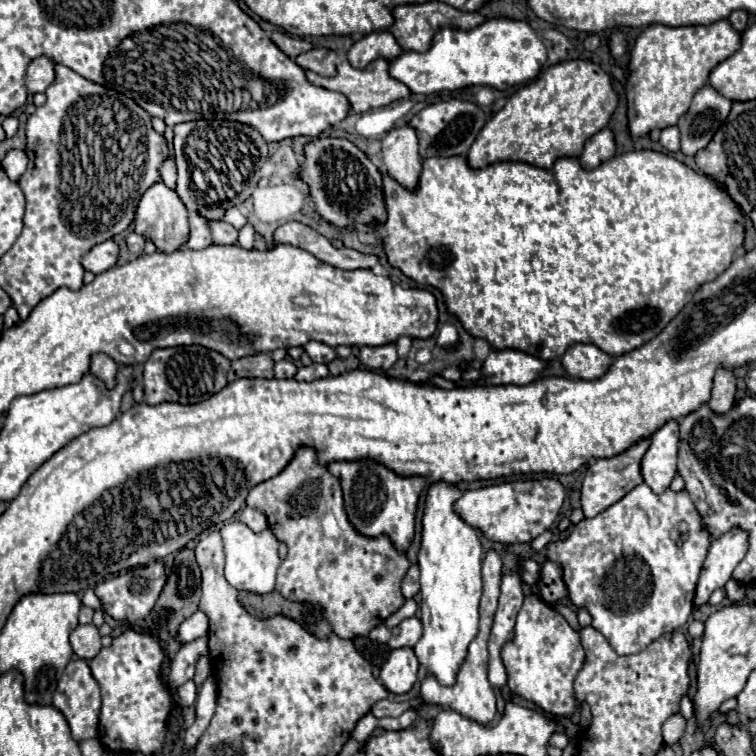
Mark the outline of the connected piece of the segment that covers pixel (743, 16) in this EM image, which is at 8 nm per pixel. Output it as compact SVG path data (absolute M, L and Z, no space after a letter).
M736 10L736 12L732 12L730 16L728 16L728 22L732 24L732 28L736 30L736 32L744 32L744 28L746 28L746 22L748 22L748 14L744 12L744 10Z

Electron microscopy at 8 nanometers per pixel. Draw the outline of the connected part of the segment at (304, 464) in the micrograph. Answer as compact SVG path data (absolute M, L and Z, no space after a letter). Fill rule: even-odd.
M298 448L292 462L286 466L284 472L274 476L272 480L266 480L250 490L246 504L250 508L260 510L268 518L268 526L274 532L274 536L288 546L288 556L278 568L278 580L276 590L292 600L292 602L312 602L320 604L328 616L328 622L336 636L340 638L354 638L354 636L368 636L370 630L378 624L382 624L392 612L396 612L404 604L404 596L400 592L400 582L410 568L410 562L406 554L396 552L392 542L386 536L380 538L366 538L360 536L352 524L348 524L348 518L344 516L344 502L342 502L342 490L336 476L328 472L326 466L318 464L316 452L312 448ZM332 512L336 516L340 534L336 538L330 538L324 534L322 520L324 516Z

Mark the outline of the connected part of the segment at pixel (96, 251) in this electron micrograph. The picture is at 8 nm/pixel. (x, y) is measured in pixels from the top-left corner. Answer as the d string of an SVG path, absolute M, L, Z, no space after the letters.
M106 240L106 242L94 246L94 248L84 256L82 264L84 264L86 270L90 270L90 272L94 272L94 274L100 274L100 272L110 270L110 268L118 262L118 252L120 252L118 244L116 244L114 240Z

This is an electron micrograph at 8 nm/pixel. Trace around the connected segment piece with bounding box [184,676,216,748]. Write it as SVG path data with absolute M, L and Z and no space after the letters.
M208 676L198 692L198 700L196 700L196 722L186 730L186 738L184 744L188 744L188 748L196 746L196 740L200 736L200 732L204 732L204 728L210 724L212 716L214 716L214 706L216 706L216 682L212 680L212 676Z

